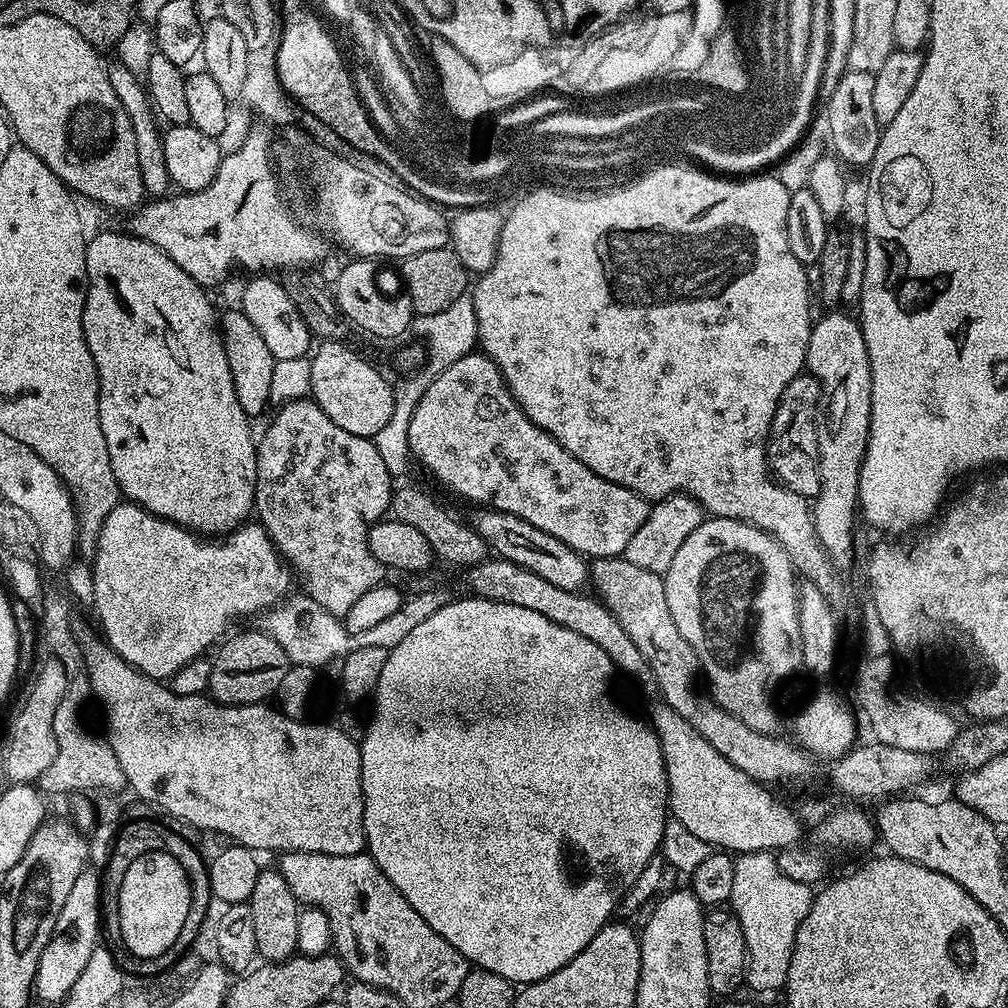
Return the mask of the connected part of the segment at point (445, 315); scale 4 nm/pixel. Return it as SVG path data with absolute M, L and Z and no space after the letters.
M465 294L454 298L454 302L450 302L450 306L446 306L446 310L438 310L438 314L416 316L413 319L411 331L416 332L415 339L424 346L426 363L422 370L404 378L400 388L398 384L394 414L390 418L390 422L386 422L386 426L382 426L382 430L378 430L378 434L374 438L378 446L378 454L382 454L382 458L386 462L386 470L390 470L393 478L400 478L408 472L408 460L410 461L412 456L410 418L414 418L414 406L418 406L418 398L422 398L429 379L437 376L442 370L446 370L446 366L450 366L450 362L458 362L458 358L473 352L477 345L477 315L474 314L472 296Z

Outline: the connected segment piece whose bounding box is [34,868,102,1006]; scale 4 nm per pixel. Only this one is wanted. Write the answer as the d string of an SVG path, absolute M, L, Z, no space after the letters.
M86 868L74 885L70 886L69 895L65 905L58 914L55 930L52 932L51 942L42 952L39 959L38 970L35 974L35 997L52 1006L57 1005L67 996L70 988L78 980L79 974L85 969L90 955L96 949L100 940L100 927L102 924L100 893L102 891L102 878L99 871Z

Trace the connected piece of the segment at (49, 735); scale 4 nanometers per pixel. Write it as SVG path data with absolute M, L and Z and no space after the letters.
M48 658L48 661L40 668L16 721L12 724L15 733L14 738L8 744L8 754L4 762L3 775L9 783L22 783L35 785L50 762L54 762L58 755L58 738L54 734L54 714L58 714L58 706L63 702L70 691L68 685L69 669L65 668L55 658Z

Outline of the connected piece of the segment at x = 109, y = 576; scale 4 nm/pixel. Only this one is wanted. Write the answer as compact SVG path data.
M121 502L110 510L110 514L102 522L99 534L96 535L96 555L91 557L90 567L92 570L92 581L94 582L94 613L100 619L104 627L103 639L112 651L119 654L130 666L134 666L142 674L146 674L152 680L167 681L175 676L180 668L186 667L188 663L203 657L207 648L215 649L229 635L228 627L240 616L248 616L252 612L263 613L269 608L276 607L281 600L289 595L292 580L294 584L294 573L284 563L276 547L272 545L271 538L259 522L245 522L239 528L227 533L223 538L205 538L203 535L189 532L181 524L174 524L170 520L164 520L160 516L151 516L145 508L140 508L131 502Z

